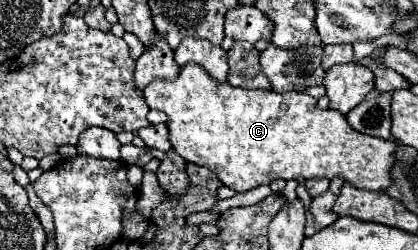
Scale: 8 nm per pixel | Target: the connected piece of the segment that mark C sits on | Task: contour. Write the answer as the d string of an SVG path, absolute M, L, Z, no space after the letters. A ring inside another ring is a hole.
M184 66L178 74L178 78L174 82L152 82L146 90L144 90L144 100L150 108L156 108L156 110L162 110L166 112L168 116L168 130L170 130L170 138L172 138L172 148L186 160L186 162L192 162L192 164L198 164L198 166L206 166L208 170L212 170L212 174L216 174L216 178L220 178L220 182L236 192L248 192L248 190L254 190L256 186L260 184L270 184L272 180L276 178L282 178L282 180L298 180L298 178L316 178L316 176L324 176L328 180L332 180L334 176L340 176L346 184L352 184L356 188L366 188L366 190L376 190L376 192L384 192L388 186L392 186L392 166L394 166L394 158L392 154L396 152L396 142L394 140L382 140L382 138L374 138L374 136L366 136L366 134L360 134L358 130L352 130L352 126L348 126L346 122L346 116L336 112L336 110L322 110L316 106L316 100L308 94L302 94L302 92L284 92L284 94L278 94L278 92L272 92L272 90L240 90L240 88L234 88L230 86L228 82L224 84L216 84L206 72L204 68L200 66Z

